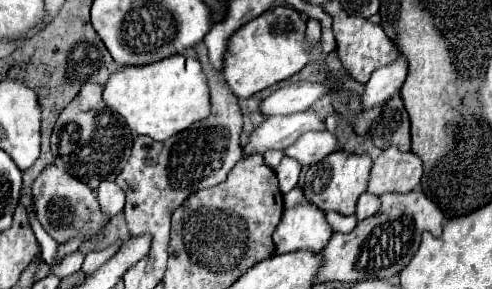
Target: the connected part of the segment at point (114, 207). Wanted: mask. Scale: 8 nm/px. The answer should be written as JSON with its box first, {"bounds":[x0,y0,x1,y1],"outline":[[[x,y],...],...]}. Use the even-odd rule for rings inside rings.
{"bounds":[97,182,125,218],"outline":[[[103,182],[99,188],[97,188],[97,200],[99,200],[99,206],[101,210],[111,218],[115,218],[121,210],[123,210],[123,204],[125,204],[125,194],[119,186],[115,186],[115,182]]]}

